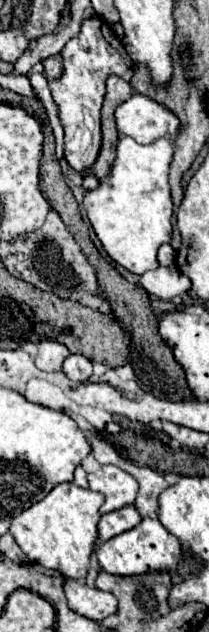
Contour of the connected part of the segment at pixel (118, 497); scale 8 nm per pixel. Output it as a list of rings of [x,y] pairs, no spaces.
[[[104,465],[96,473],[88,473],[88,483],[92,491],[98,491],[106,497],[100,513],[110,513],[132,505],[138,493],[138,483],[132,475],[114,465]]]

